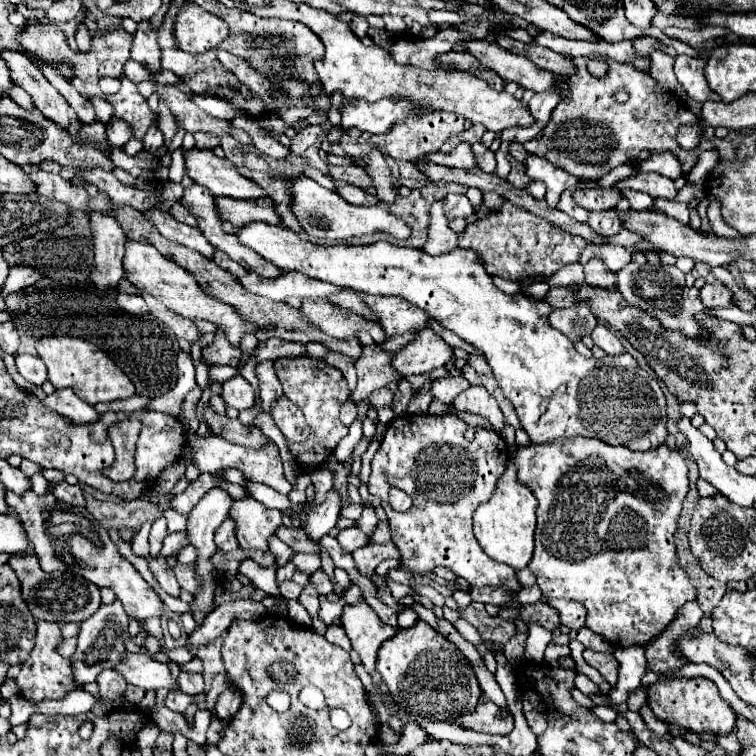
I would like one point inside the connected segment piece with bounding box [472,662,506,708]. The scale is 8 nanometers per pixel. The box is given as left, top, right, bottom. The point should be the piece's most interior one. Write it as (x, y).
(488, 683)

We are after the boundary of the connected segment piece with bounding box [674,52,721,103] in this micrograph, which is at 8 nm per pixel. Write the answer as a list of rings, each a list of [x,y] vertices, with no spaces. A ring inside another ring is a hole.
[[[704,52],[700,56],[676,56],[674,74],[692,100],[701,103],[707,100],[720,101],[721,98],[708,88],[708,82],[704,78],[704,64],[706,64]]]

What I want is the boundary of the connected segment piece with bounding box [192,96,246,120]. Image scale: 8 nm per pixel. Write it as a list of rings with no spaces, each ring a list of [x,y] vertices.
[[[194,96],[192,98],[204,112],[212,114],[212,116],[218,116],[218,118],[224,118],[224,120],[234,120],[236,116],[246,116],[244,110],[238,110],[232,106],[230,100],[224,100],[224,98],[216,98],[216,96]]]

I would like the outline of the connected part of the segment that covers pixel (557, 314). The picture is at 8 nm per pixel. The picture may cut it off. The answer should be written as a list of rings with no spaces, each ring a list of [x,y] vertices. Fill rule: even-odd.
[[[582,302],[574,304],[570,308],[564,308],[564,310],[550,312],[548,322],[552,328],[566,334],[572,342],[580,340],[582,336],[588,336],[594,330],[594,326],[598,324],[594,314]]]

